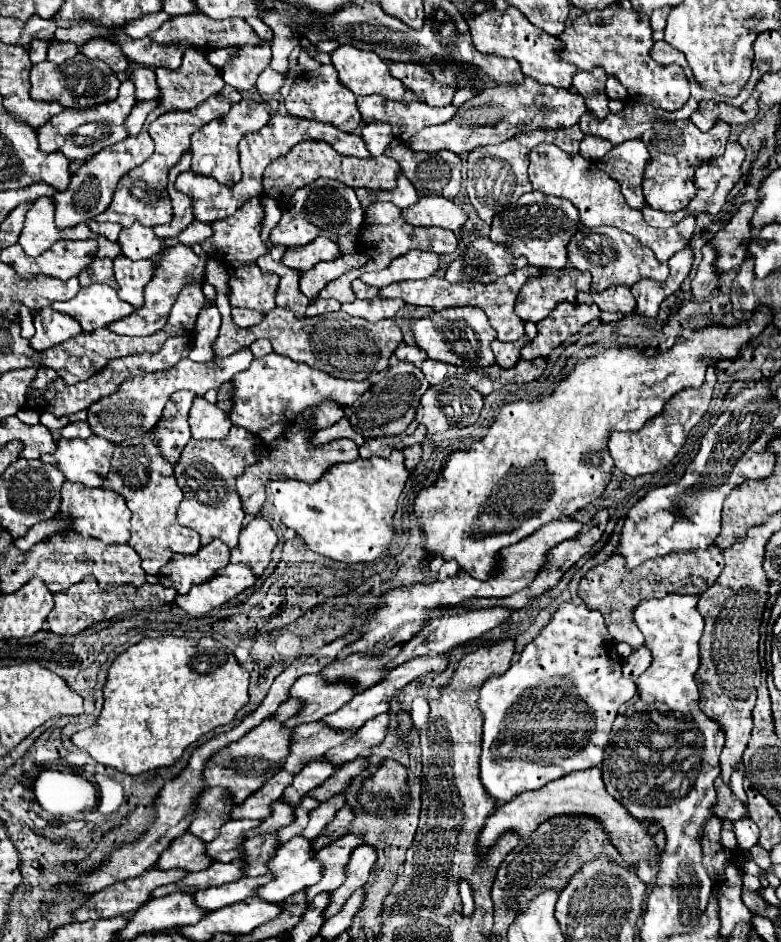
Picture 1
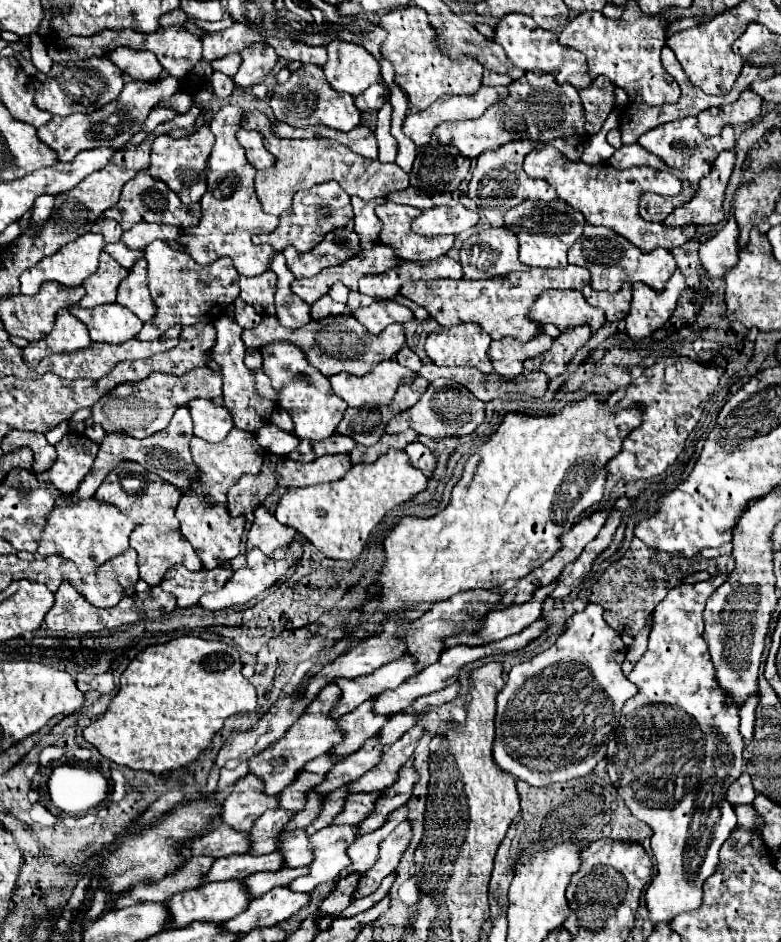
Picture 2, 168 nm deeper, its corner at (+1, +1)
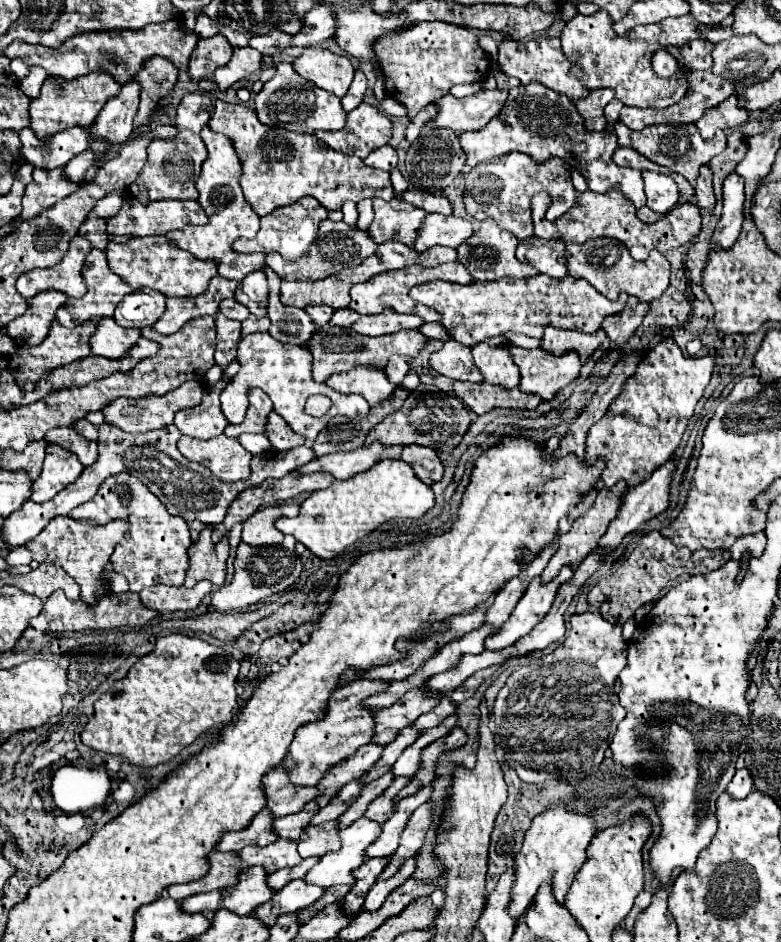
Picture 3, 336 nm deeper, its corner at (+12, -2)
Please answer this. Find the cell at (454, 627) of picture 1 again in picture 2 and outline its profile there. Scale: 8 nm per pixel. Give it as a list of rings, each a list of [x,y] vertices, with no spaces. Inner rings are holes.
[[[547,585],[535,591],[535,597],[527,603],[521,605],[511,605],[499,611],[491,611],[483,621],[481,621],[481,629],[473,635],[469,633],[457,633],[449,639],[445,639],[447,647],[455,647],[455,645],[483,645],[483,643],[491,643],[491,641],[499,641],[505,639],[509,635],[515,635],[519,631],[523,631],[525,627],[529,627],[533,621],[537,621],[543,613],[543,603],[545,599],[551,595],[551,591],[555,589],[555,585]]]

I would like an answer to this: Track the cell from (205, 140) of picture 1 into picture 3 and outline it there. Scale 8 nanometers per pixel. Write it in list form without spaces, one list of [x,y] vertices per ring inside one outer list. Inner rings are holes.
[[[210,126],[202,128],[202,140],[208,148],[208,158],[202,164],[202,174],[196,184],[198,188],[198,204],[208,216],[206,226],[186,226],[184,230],[172,230],[170,234],[164,234],[174,246],[180,250],[190,252],[194,258],[200,260],[214,260],[218,266],[218,274],[240,282],[246,274],[262,270],[266,266],[266,256],[262,252],[256,254],[240,254],[232,250],[232,242],[240,236],[254,238],[260,226],[260,218],[254,214],[254,210],[244,200],[242,188],[240,188],[240,172],[242,164],[238,158],[238,152],[232,144],[232,140],[224,134],[218,134],[214,130],[208,130]]]

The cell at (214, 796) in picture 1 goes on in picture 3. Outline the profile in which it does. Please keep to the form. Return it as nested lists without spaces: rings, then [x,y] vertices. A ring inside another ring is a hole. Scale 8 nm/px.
[[[272,768],[262,778],[264,798],[266,798],[266,810],[274,818],[282,818],[288,814],[294,814],[304,808],[310,800],[316,796],[314,786],[290,786],[288,776],[282,768]]]

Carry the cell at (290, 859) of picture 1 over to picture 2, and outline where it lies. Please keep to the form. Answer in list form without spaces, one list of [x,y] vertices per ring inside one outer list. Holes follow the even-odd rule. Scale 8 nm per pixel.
[[[331,825],[315,835],[311,835],[311,849],[315,853],[311,873],[307,877],[297,877],[289,889],[293,891],[313,891],[319,883],[333,881],[335,875],[341,875],[351,865],[347,847],[359,837],[359,825]]]

